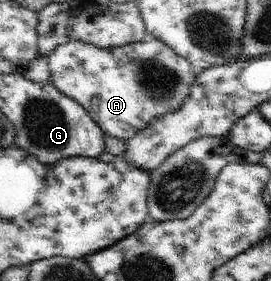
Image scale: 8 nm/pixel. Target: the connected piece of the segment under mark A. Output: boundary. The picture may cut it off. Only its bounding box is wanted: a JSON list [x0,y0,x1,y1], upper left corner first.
[46,37,198,141]

